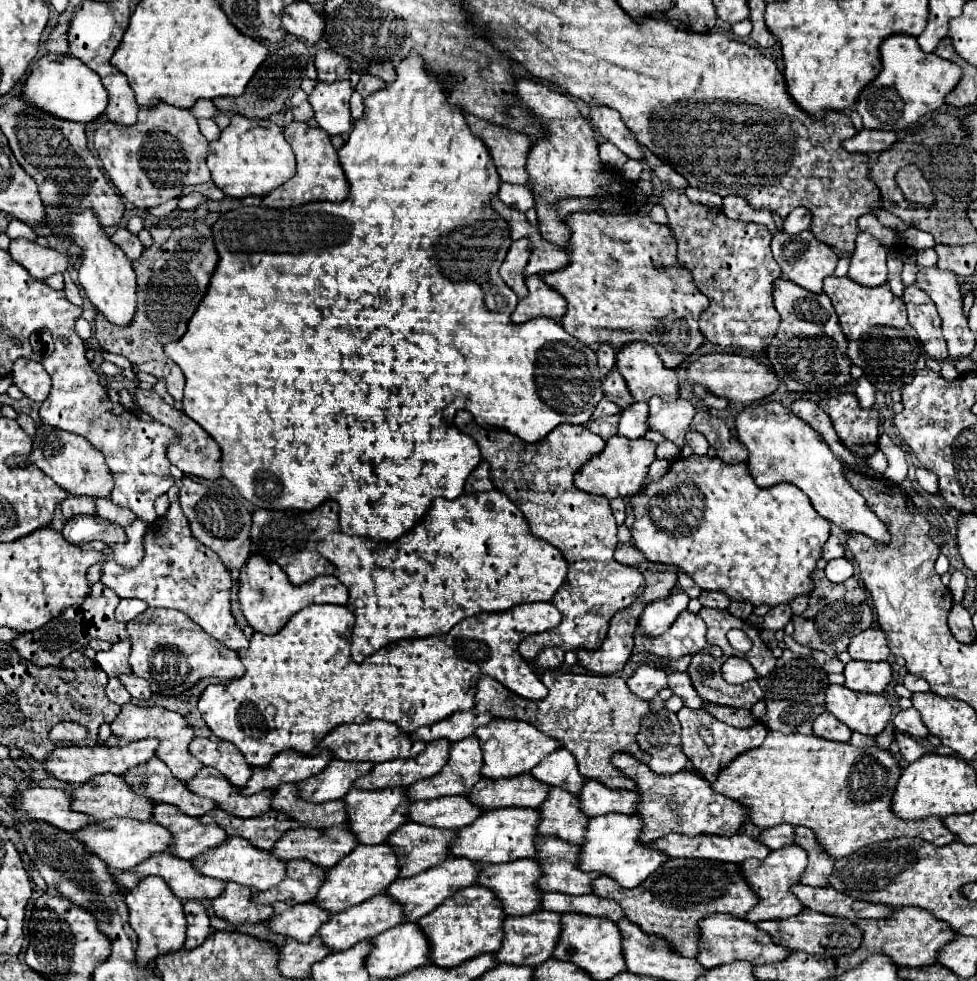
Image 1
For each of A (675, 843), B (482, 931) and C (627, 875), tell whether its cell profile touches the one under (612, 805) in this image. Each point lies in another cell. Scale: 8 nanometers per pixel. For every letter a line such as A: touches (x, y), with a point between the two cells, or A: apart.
A: apart
B: apart
C: touches (613, 812)

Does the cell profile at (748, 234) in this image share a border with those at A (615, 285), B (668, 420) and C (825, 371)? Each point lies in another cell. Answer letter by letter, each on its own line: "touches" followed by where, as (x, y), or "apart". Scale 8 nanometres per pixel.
A: touches (692, 279)
B: apart
C: touches (778, 313)

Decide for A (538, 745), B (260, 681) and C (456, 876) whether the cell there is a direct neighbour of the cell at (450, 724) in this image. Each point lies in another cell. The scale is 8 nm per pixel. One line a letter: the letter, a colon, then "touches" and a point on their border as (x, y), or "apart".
A: touches (483, 725)
B: touches (443, 719)
C: apart

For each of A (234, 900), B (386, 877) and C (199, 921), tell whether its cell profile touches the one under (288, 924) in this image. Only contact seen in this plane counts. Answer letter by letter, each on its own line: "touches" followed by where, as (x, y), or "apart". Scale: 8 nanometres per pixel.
A: touches (273, 913)
B: touches (322, 907)
C: apart

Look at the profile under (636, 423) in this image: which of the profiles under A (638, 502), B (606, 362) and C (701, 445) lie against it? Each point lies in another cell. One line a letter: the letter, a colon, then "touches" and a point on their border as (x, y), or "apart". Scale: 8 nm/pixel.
A: apart
B: apart
C: apart

